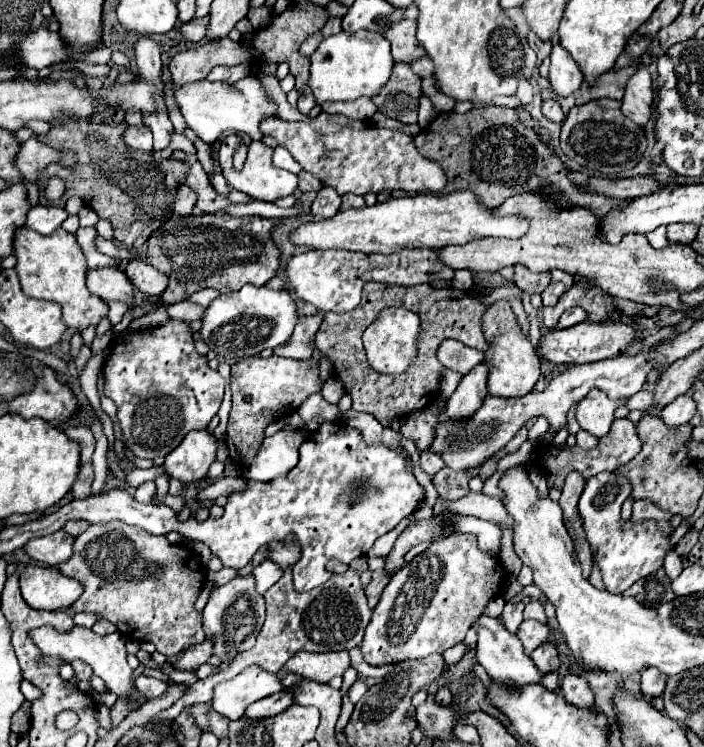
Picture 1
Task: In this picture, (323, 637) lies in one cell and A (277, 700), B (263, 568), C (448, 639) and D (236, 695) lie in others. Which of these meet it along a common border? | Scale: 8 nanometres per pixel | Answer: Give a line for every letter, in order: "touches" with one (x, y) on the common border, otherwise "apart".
A: apart
B: touches (274, 583)
C: touches (366, 627)
D: touches (239, 673)

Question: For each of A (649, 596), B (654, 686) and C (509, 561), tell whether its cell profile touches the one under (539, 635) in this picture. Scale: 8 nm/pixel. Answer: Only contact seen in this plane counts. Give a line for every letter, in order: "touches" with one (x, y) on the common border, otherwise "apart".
A: apart
B: apart
C: apart

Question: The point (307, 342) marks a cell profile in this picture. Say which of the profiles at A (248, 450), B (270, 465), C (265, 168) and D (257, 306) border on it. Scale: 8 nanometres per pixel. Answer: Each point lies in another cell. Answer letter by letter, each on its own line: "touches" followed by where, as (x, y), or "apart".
A: touches (292, 357)
B: apart
C: apart
D: touches (291, 334)

